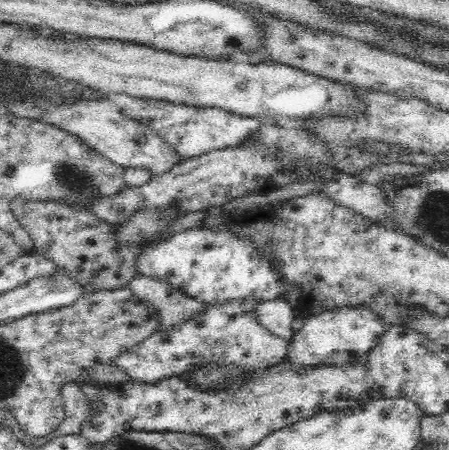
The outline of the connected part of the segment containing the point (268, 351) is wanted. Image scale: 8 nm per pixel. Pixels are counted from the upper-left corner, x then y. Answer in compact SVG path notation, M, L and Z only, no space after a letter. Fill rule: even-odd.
M246 299L209 305L198 318L182 322L166 332L154 332L138 346L122 352L114 366L126 371L132 379L147 384L175 375L182 376L194 366L206 364L206 361L218 361L242 372L276 366L286 360L289 341L274 336L255 321L253 308L259 302Z

